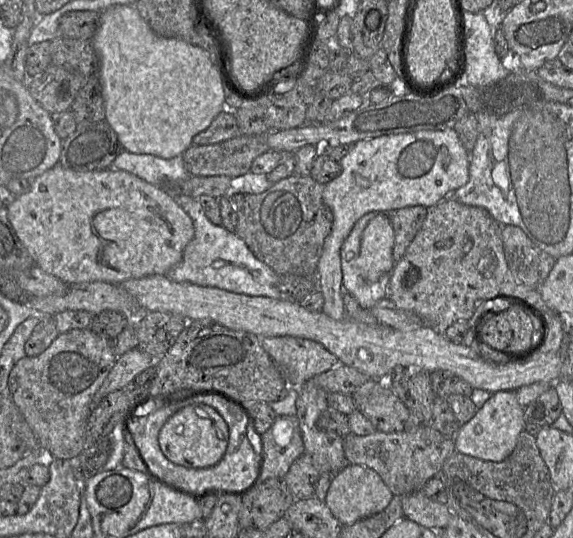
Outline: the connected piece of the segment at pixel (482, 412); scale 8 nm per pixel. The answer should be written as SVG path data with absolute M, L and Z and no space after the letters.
M511 390L497 391L477 409L475 415L462 424L453 441L456 451L478 459L501 462L514 450L520 433L525 429L524 409Z

